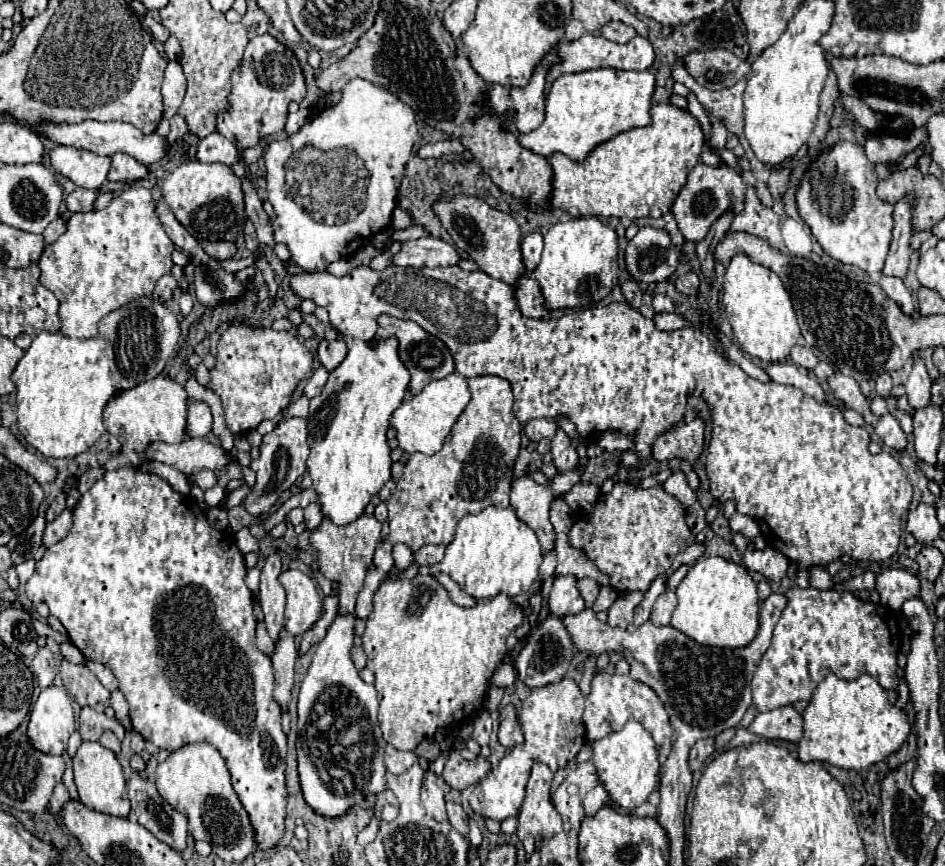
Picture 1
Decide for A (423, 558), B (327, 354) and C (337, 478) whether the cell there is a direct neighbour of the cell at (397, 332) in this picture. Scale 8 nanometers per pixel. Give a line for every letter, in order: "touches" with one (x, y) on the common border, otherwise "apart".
A: apart
B: apart
C: touches (399, 357)

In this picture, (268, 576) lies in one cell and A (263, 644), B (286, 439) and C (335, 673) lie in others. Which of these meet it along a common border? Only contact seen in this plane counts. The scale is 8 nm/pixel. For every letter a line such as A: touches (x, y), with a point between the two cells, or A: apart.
A: touches (267, 632)
B: apart
C: apart

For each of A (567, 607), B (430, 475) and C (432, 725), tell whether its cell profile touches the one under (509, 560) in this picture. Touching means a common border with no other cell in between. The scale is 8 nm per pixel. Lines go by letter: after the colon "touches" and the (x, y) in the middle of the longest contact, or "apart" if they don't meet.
A: apart
B: touches (474, 513)
C: touches (496, 595)

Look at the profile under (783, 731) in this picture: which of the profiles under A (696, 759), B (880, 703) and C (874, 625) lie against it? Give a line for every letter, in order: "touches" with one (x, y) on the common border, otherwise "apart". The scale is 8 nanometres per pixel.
A: apart
B: touches (802, 727)
C: touches (775, 708)

